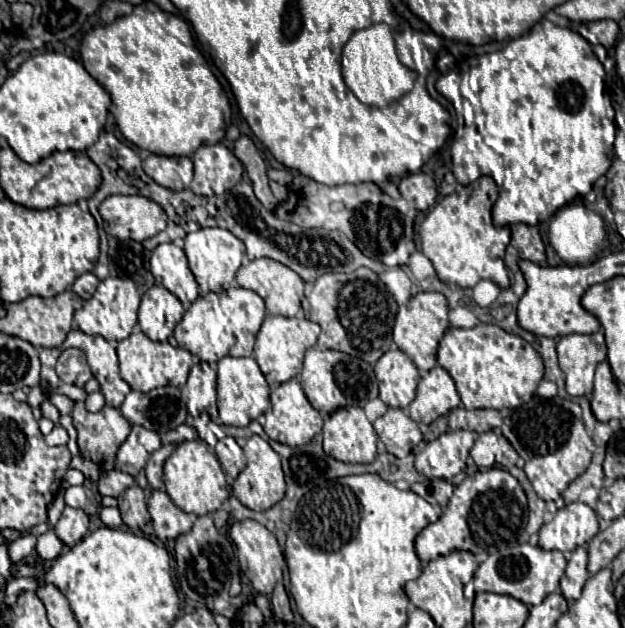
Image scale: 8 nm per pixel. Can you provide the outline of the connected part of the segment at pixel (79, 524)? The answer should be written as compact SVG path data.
M66 506L58 524L56 524L56 536L68 544L68 546L74 546L78 544L84 534L88 532L88 516L82 512L82 510L76 510L76 508L70 508Z

